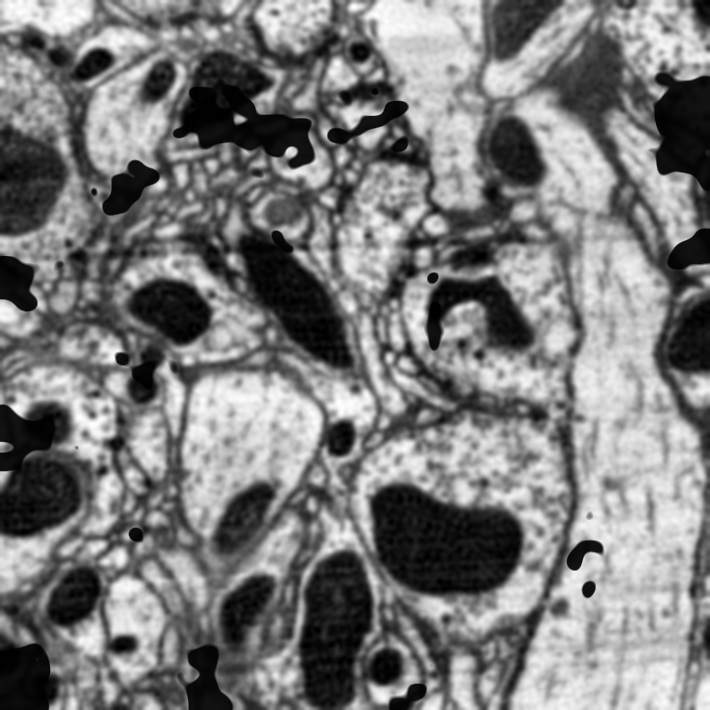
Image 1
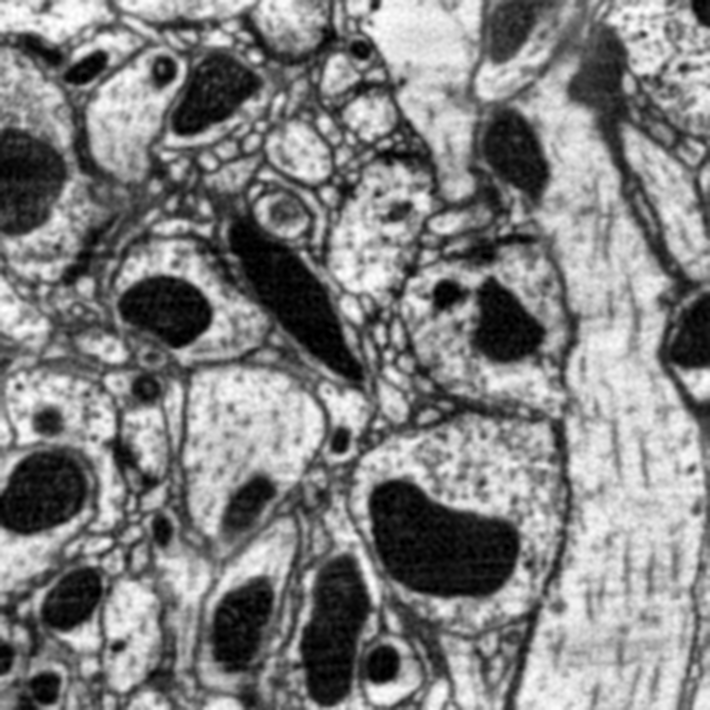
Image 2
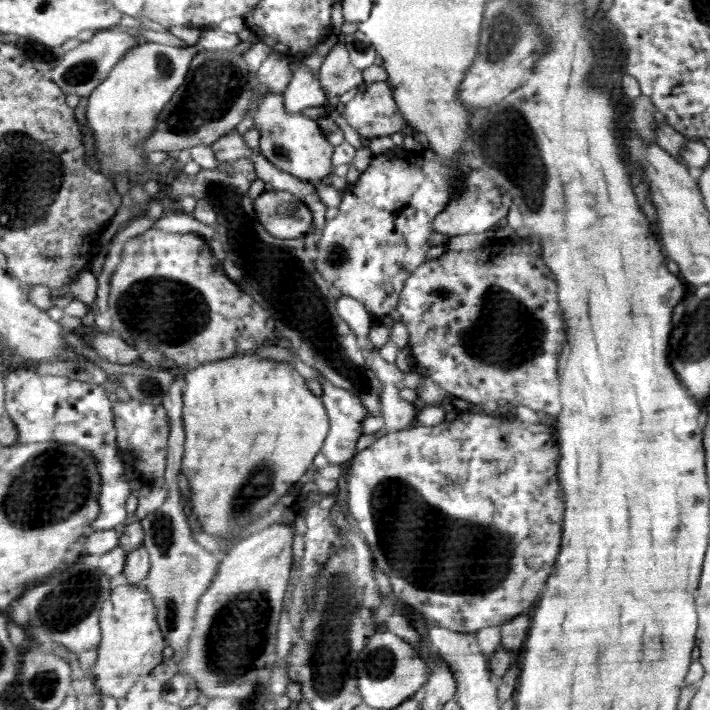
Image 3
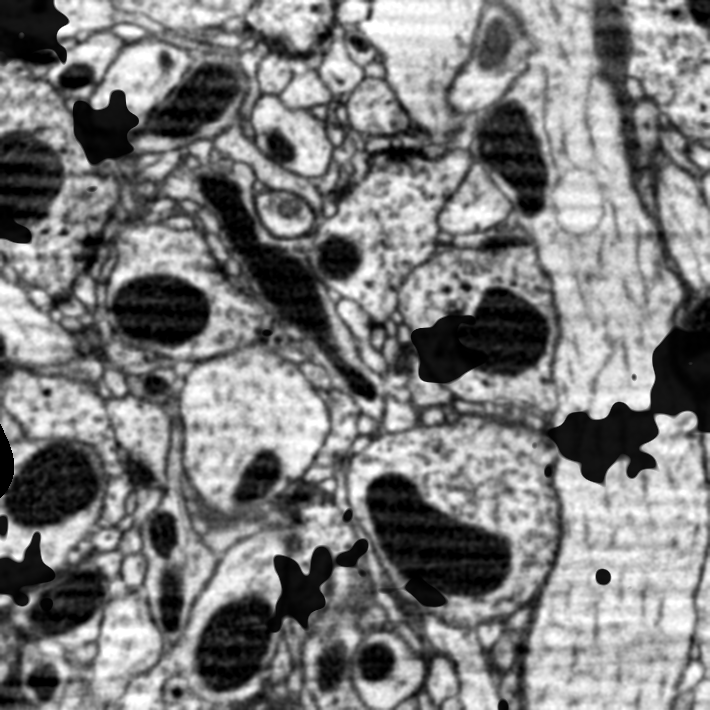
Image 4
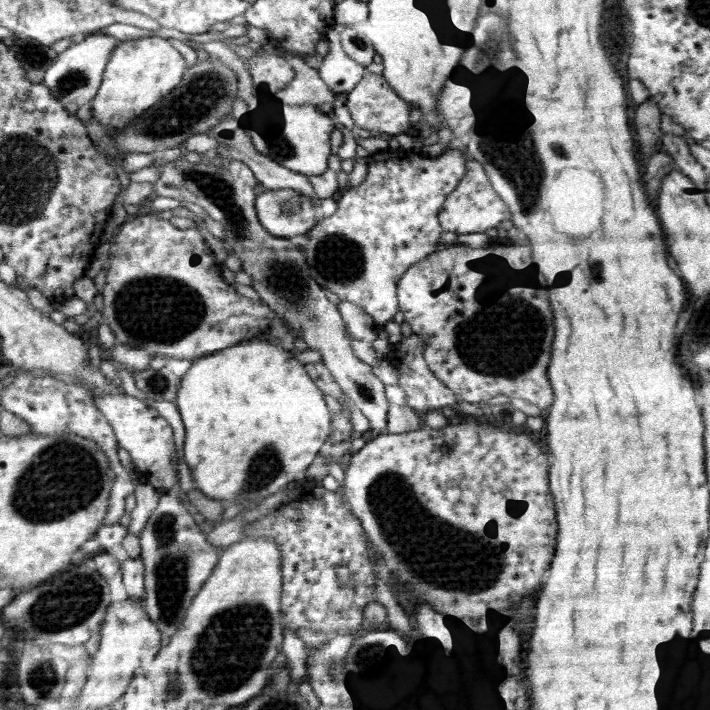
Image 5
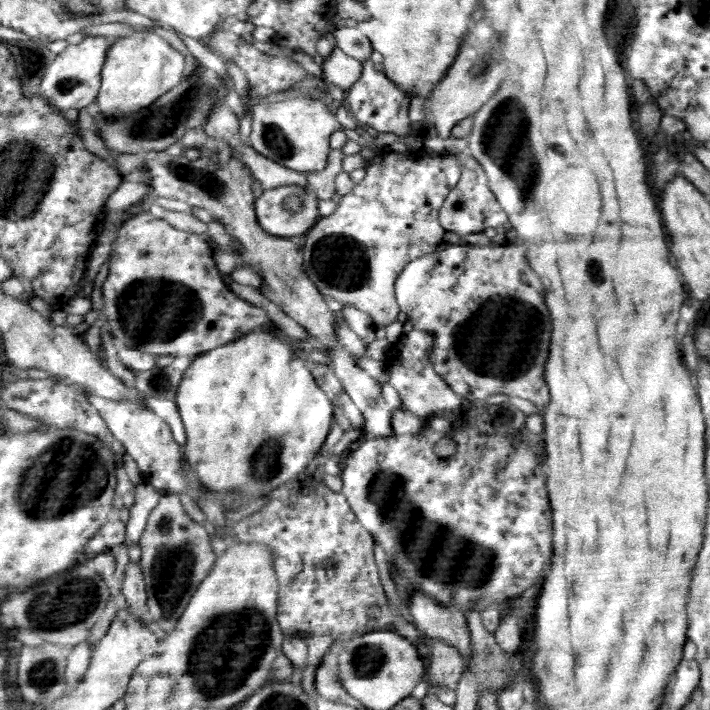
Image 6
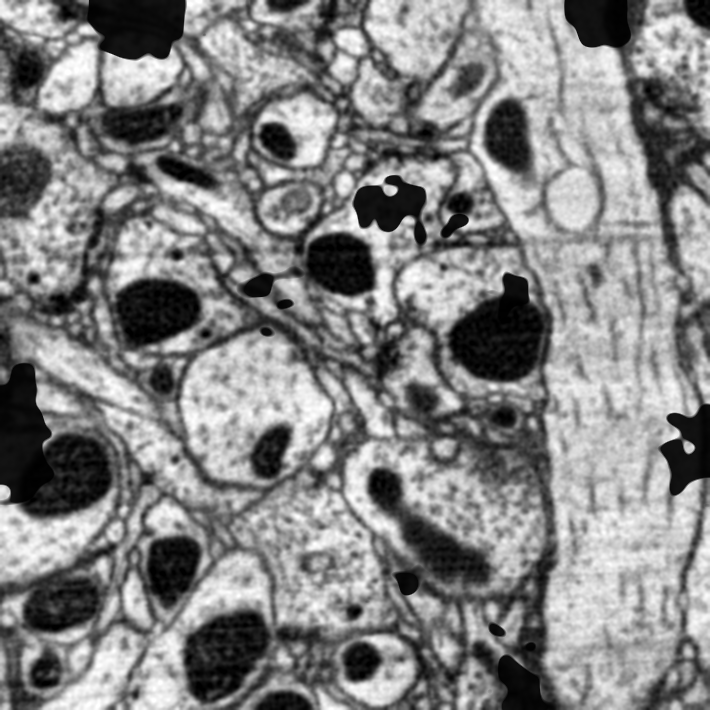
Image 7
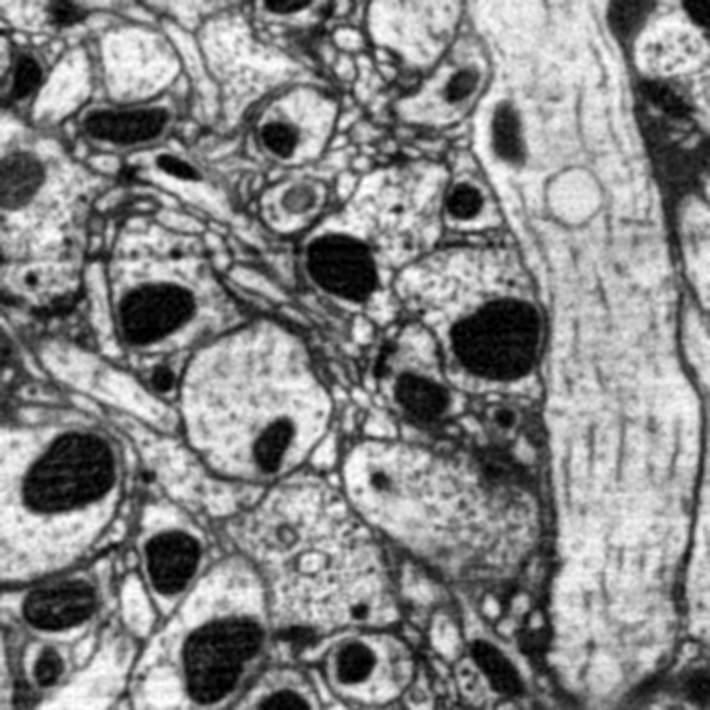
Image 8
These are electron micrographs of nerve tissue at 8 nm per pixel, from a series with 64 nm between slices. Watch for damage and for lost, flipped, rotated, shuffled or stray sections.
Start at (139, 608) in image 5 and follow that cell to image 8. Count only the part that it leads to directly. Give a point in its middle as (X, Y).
(84, 703)

